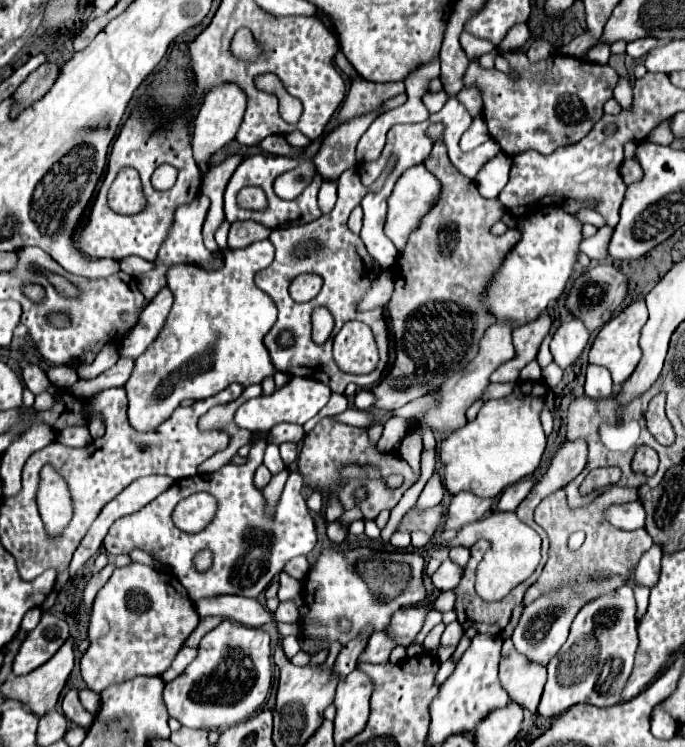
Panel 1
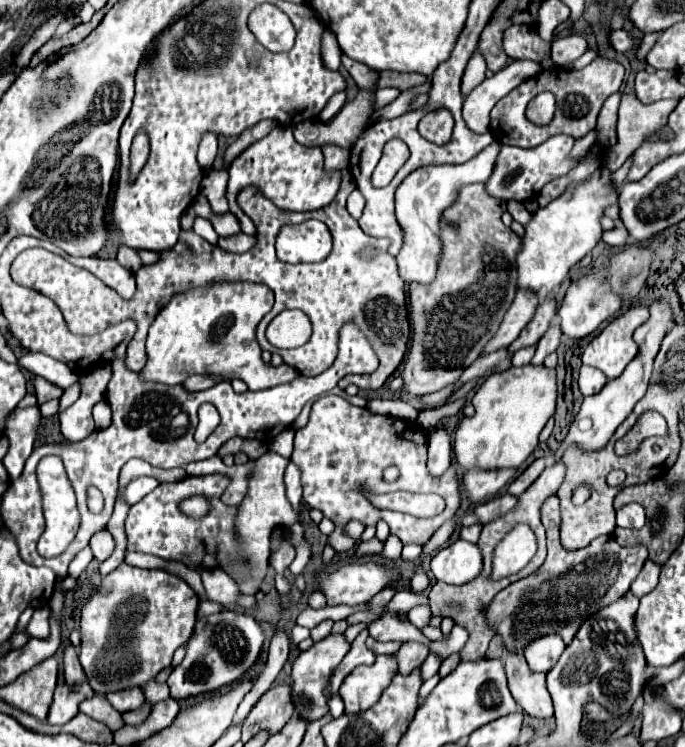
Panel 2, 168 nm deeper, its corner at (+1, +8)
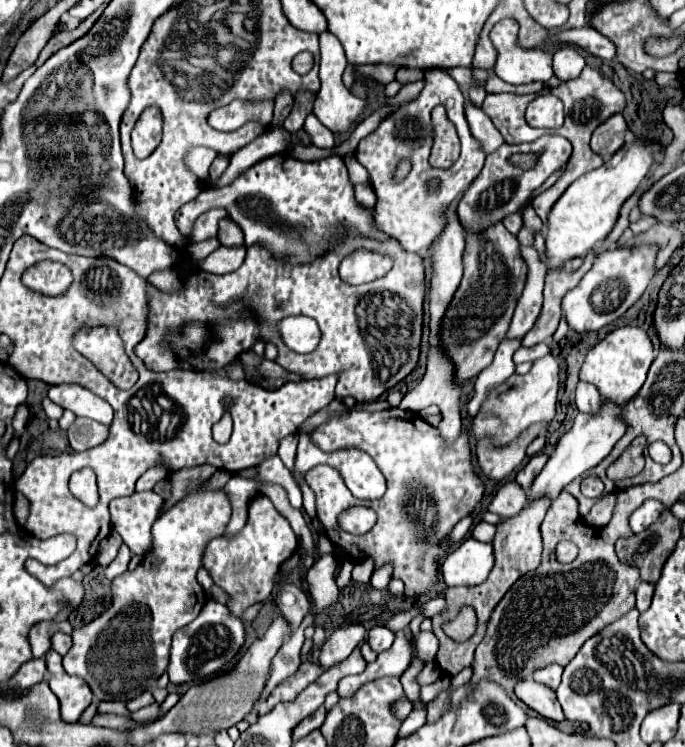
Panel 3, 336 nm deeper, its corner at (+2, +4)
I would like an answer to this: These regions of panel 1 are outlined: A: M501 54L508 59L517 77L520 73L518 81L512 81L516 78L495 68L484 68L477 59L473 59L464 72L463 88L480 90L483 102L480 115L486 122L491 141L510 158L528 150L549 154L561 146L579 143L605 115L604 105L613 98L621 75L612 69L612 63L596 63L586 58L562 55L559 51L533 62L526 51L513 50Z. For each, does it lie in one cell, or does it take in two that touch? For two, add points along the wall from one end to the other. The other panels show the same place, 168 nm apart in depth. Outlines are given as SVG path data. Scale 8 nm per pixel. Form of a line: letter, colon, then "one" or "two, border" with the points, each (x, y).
A: one

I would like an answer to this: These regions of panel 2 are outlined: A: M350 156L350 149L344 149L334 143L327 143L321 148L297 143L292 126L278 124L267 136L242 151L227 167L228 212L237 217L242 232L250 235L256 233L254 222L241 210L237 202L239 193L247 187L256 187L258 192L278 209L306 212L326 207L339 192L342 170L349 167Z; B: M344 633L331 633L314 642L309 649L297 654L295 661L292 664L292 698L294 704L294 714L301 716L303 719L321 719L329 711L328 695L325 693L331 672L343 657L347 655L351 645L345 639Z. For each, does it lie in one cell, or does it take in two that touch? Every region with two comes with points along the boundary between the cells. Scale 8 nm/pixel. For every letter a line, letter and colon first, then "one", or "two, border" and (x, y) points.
A: two, border (321, 148), (323, 167), (327, 171), (333, 169), (341, 170)
B: one

